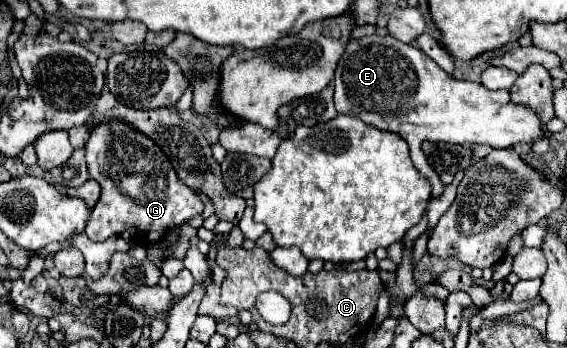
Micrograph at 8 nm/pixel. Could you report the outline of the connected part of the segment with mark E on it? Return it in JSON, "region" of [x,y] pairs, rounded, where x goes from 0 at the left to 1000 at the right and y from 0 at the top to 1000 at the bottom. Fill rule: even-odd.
{"region":[[[688,101],[621,112],[610,129],[593,193],[589,296],[596,325],[631,336],[663,371],[709,388],[723,417],[723,451],[734,486],[758,509],[758,572],[772,572],[783,555],[783,526],[776,520],[776,503],[758,486],[755,463],[748,463],[741,428],[748,399],[899,428],[910,411],[938,417],[959,388],[959,359],[945,319],[899,290],[896,261],[864,261],[847,239],[808,233],[780,204],[751,152]]]}

